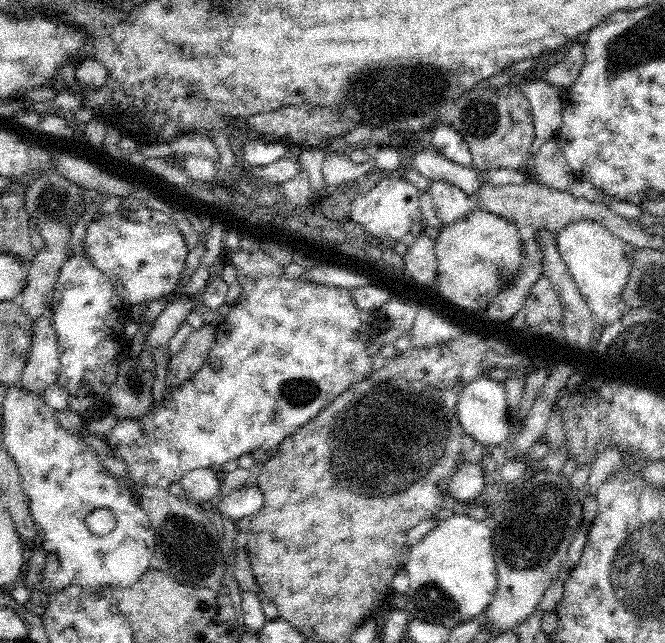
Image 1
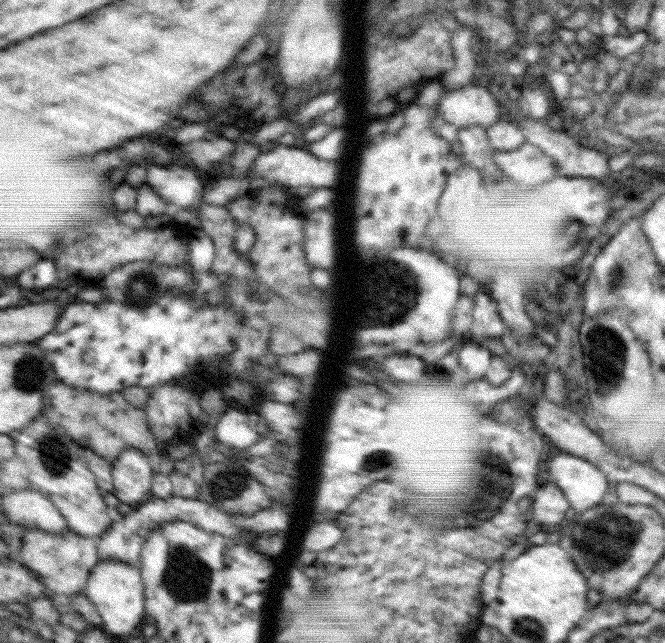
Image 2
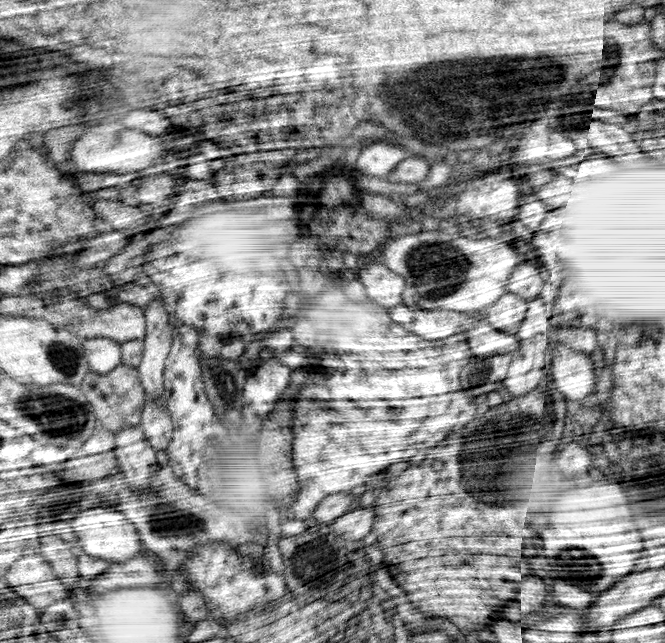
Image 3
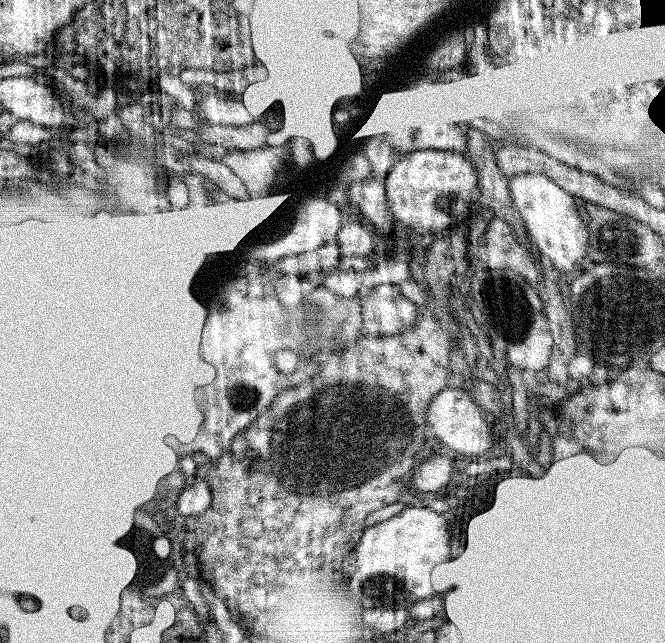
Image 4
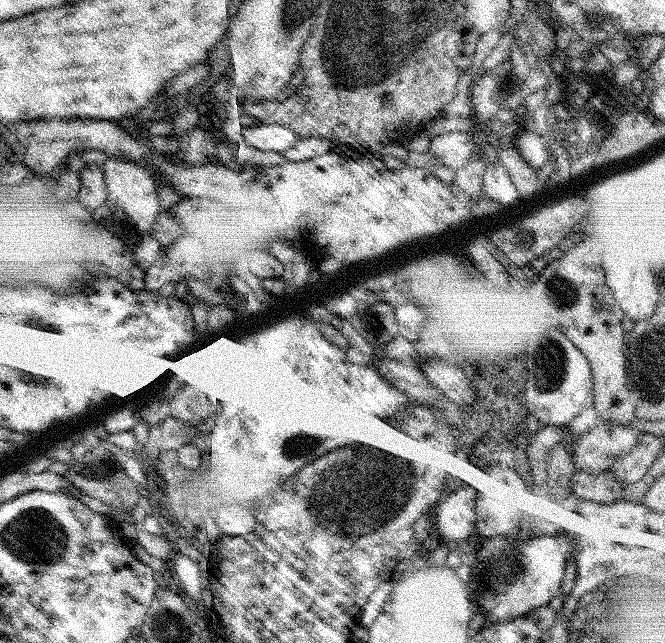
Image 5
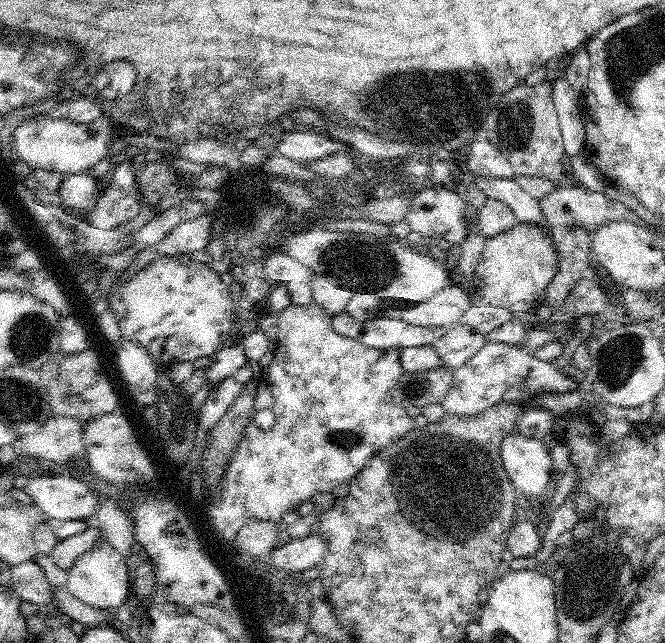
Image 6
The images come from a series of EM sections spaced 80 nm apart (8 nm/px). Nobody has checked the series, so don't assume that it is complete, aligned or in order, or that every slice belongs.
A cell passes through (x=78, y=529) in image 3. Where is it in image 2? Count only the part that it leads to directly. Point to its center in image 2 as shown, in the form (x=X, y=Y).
(x=34, y=509)

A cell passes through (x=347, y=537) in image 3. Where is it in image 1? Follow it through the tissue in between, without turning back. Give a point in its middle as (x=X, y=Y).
(x=245, y=502)

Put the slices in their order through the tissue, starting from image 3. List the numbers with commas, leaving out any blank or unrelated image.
3, 6, 1, 4, 2, 5

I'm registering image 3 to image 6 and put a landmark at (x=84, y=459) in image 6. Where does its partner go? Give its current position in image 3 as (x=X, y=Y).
(x=121, y=483)

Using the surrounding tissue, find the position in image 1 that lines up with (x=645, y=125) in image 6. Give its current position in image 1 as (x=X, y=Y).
(x=627, y=125)

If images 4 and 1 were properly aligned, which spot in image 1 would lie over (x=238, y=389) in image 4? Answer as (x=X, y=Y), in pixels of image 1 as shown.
(x=305, y=388)

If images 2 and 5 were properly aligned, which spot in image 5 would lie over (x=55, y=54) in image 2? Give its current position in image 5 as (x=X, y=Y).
(x=60, y=23)

